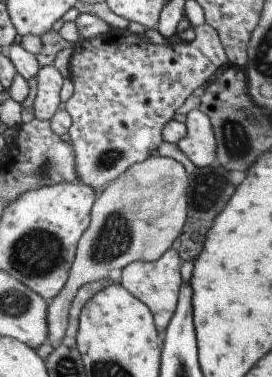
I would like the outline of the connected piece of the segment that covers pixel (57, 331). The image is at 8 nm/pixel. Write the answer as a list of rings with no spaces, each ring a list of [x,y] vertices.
[[[160,155],[148,157],[144,162],[133,164],[124,174],[112,181],[103,193],[95,197],[91,208],[91,219],[88,228],[82,233],[76,249],[68,280],[64,288],[48,302],[47,323],[48,342],[55,349],[61,345],[69,325],[69,310],[73,297],[78,289],[86,283],[106,279],[108,272],[114,268],[122,270],[134,261],[158,260],[174,244],[180,236],[182,227],[188,218],[188,188],[189,174],[182,163],[171,157]]]

